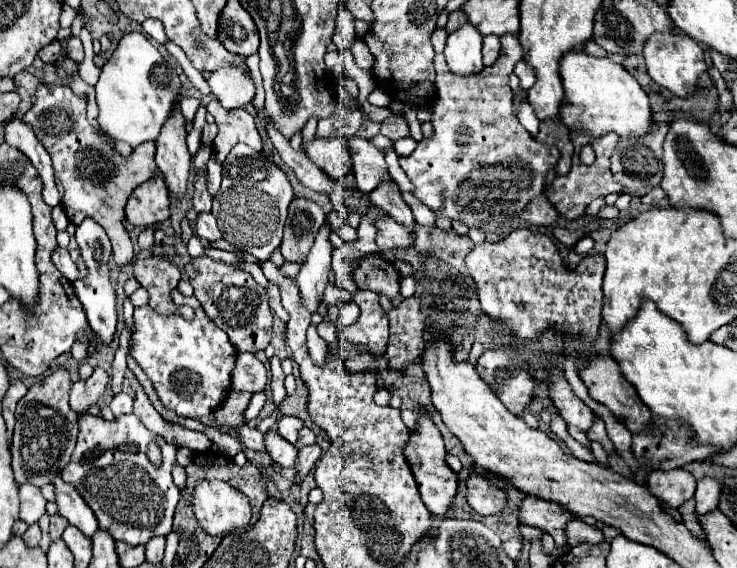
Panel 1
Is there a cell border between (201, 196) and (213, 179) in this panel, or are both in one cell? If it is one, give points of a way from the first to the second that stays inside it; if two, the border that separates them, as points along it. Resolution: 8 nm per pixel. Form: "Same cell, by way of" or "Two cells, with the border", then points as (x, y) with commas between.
Two cells, with the border (206, 172), (206, 188), (207, 191), (210, 193), (210, 196), (213, 197)

